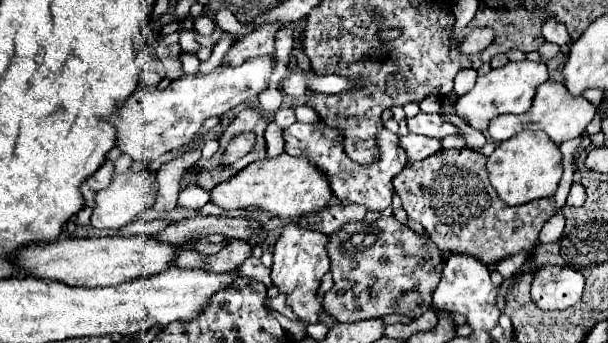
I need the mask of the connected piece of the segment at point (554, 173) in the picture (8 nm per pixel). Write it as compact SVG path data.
M521 131L517 135L513 135L509 141L499 143L495 147L495 151L487 157L487 173L489 173L489 181L493 185L493 189L497 191L497 195L507 203L507 205L523 205L541 197L553 197L559 185L559 179L563 175L563 165L561 165L561 153L559 147L553 145L553 141L549 141L549 137L545 137L545 133L541 131Z

